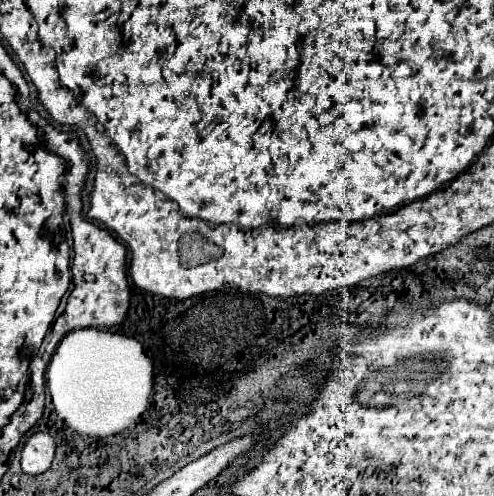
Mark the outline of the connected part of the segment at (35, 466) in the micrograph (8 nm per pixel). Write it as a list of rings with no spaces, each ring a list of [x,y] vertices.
[[[35,432],[27,438],[21,450],[21,468],[27,474],[41,474],[51,466],[55,454],[55,440],[47,432]]]

